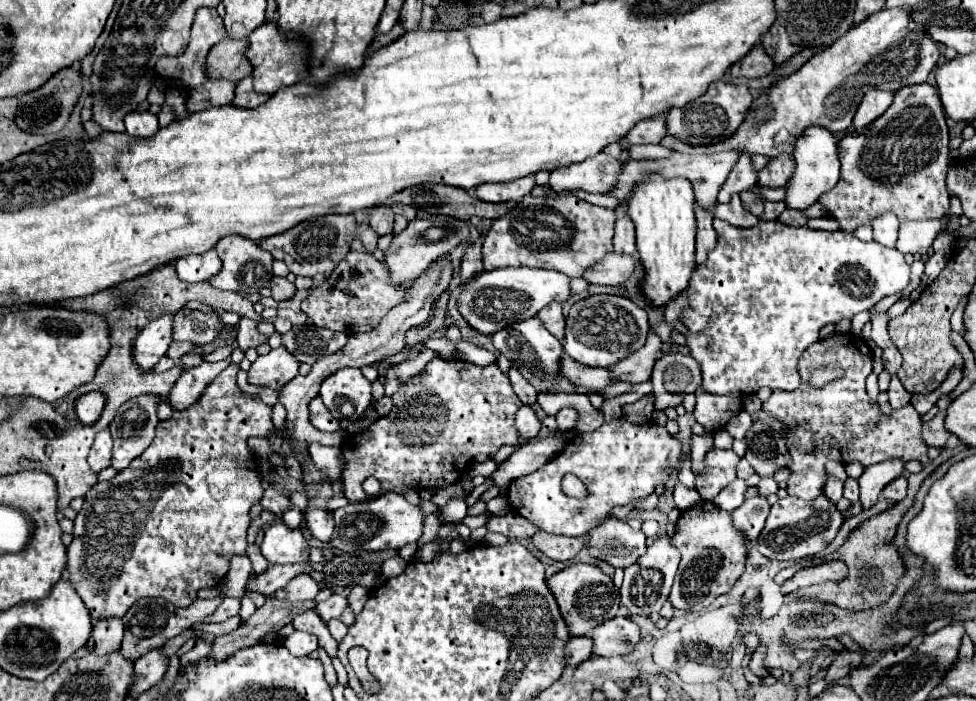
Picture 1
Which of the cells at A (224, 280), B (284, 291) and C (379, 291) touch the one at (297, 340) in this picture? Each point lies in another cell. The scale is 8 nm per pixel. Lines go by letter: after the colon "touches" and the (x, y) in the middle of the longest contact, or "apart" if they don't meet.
A: apart
B: apart
C: touches (329, 328)

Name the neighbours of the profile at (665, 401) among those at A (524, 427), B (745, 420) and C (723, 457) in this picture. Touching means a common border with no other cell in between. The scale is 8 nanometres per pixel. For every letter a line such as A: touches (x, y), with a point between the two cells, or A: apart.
A: apart
B: apart
C: apart

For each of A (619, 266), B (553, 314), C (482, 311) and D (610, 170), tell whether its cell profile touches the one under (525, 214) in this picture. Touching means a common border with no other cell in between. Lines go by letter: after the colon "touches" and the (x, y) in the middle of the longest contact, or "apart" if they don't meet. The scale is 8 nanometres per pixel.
A: touches (596, 263)
B: apart
C: touches (530, 267)
D: touches (563, 190)

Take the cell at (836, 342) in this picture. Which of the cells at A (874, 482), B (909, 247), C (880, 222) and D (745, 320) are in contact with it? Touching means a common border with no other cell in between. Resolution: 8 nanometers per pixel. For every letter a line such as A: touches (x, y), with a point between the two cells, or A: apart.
A: touches (886, 459)
B: apart
C: apart
D: touches (797, 370)

